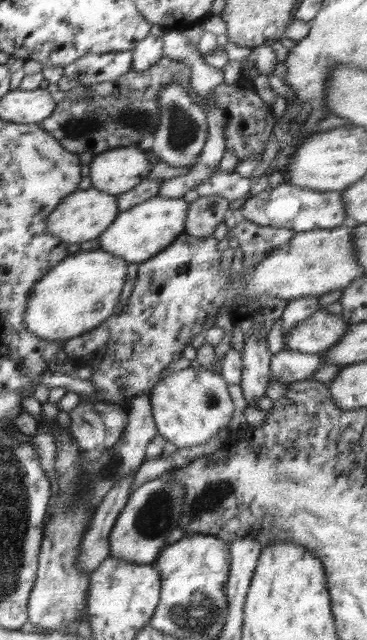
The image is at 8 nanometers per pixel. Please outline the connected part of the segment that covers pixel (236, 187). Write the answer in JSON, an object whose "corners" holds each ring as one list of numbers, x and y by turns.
{"corners":[[219,166,207,181,196,185,194,192,201,197,220,195,230,202,237,198,248,198,257,189,248,177,240,176,235,170,231,173,220,171]]}

